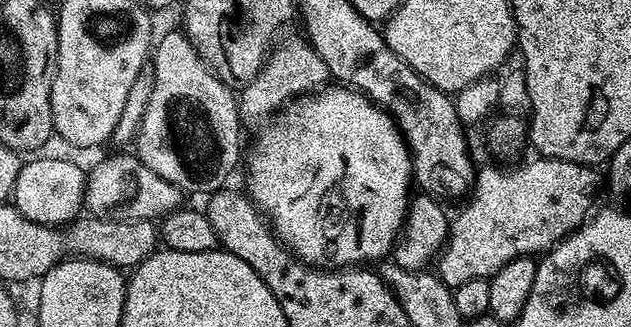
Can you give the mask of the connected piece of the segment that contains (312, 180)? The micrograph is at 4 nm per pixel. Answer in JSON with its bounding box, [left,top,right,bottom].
[245,85,413,269]

